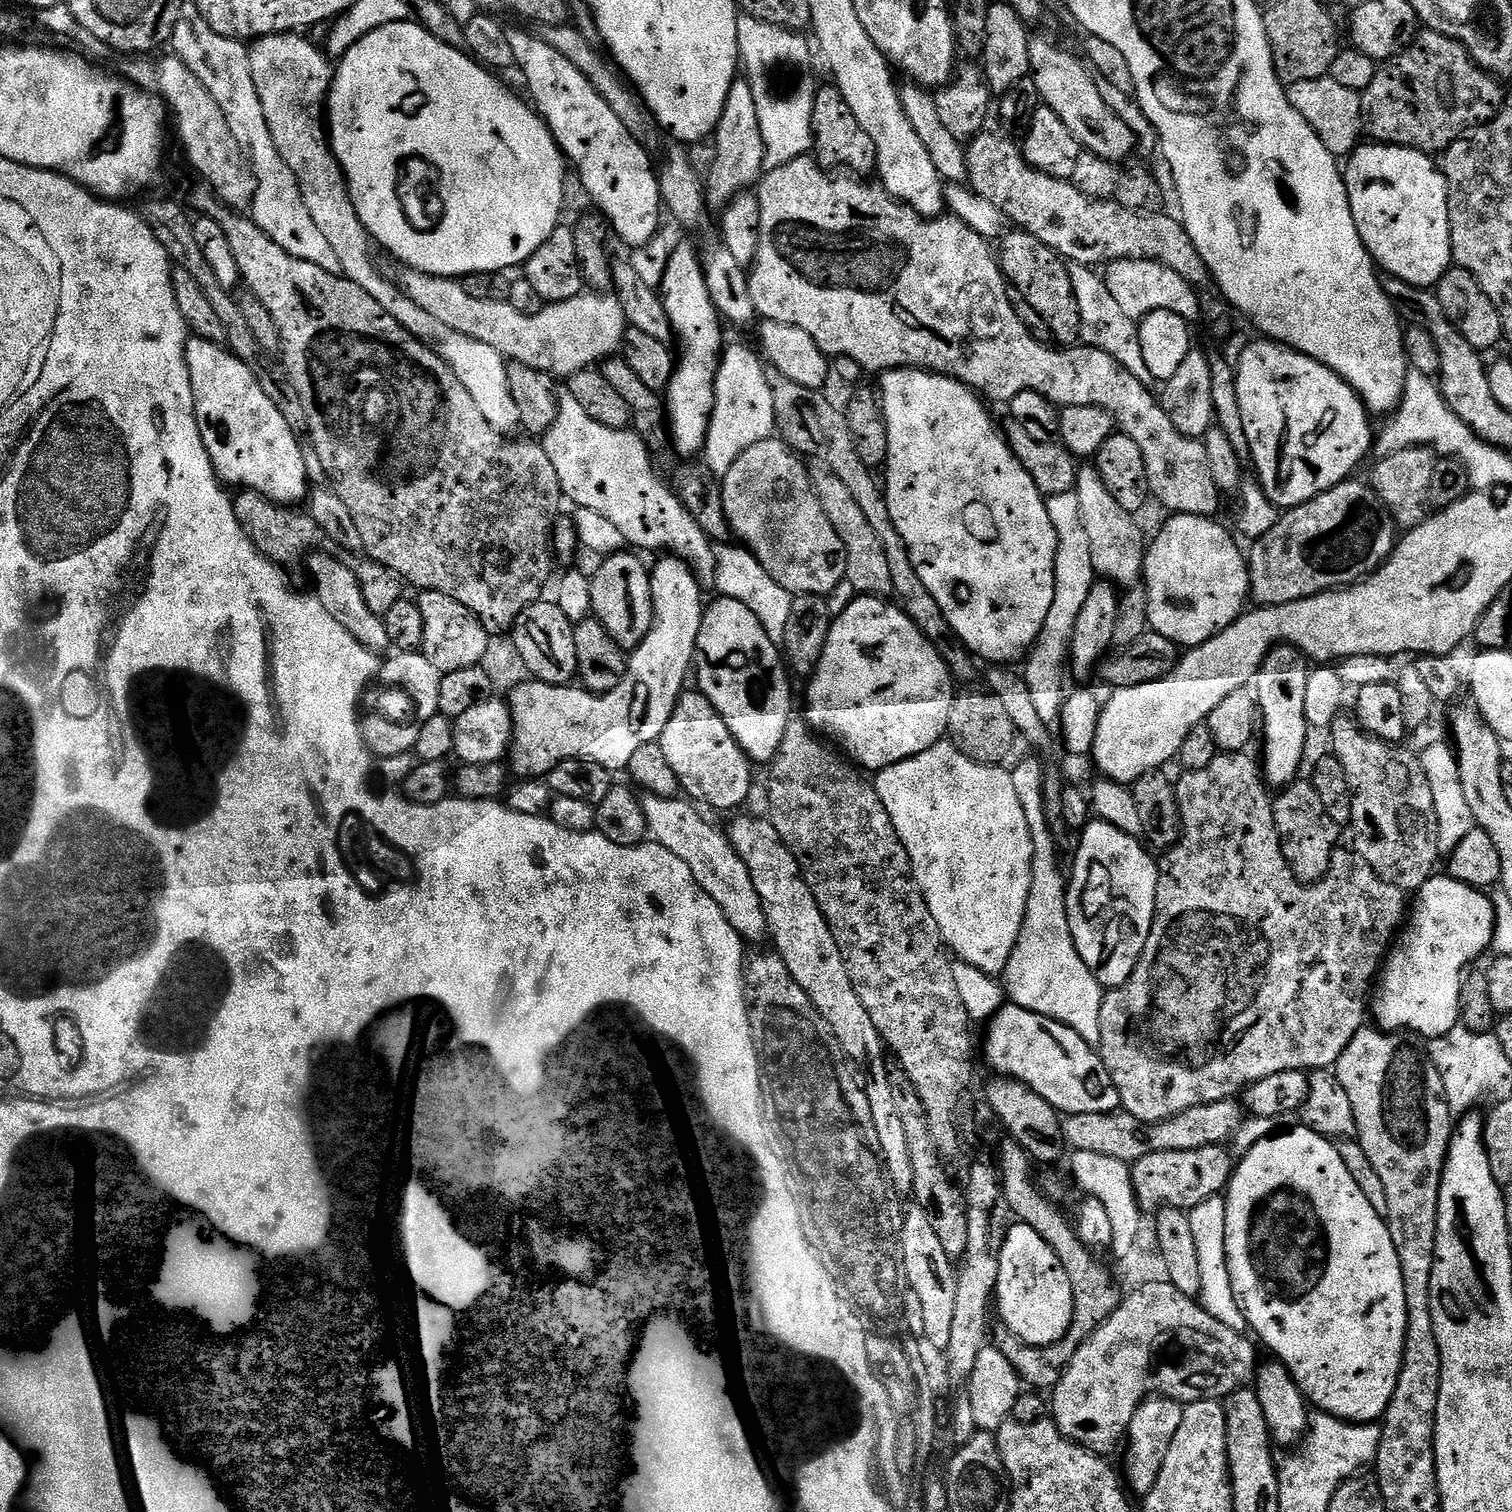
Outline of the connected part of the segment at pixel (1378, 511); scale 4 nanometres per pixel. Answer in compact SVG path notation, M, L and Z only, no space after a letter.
M1349 478L1344 483L1334 486L1297 508L1287 509L1280 520L1265 536L1251 541L1252 549L1247 549L1248 587L1250 596L1257 605L1271 606L1298 602L1302 598L1317 596L1338 588L1347 588L1372 575L1398 543L1398 529L1388 508L1376 497L1376 491L1367 483L1359 484L1356 478Z

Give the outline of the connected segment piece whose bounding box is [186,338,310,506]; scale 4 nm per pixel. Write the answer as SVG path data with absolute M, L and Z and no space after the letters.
M199 338L189 339L186 362L190 370L192 393L196 399L198 430L221 481L228 486L237 484L235 487L240 490L262 494L275 504L296 506L299 505L299 500L307 501L310 496L308 460L300 449L297 429L288 424L282 410L278 410L278 406L266 398L266 390L262 390L252 371L227 347Z

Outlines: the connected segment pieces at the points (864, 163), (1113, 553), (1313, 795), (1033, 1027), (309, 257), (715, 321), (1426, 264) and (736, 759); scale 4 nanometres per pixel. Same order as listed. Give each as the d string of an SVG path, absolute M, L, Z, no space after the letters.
M828 82L825 88L815 89L812 97L812 139L814 159L825 169L847 170L860 178L871 177L876 172L878 150L874 150L874 141L866 130L862 130L858 118L854 118L854 110L846 106L846 98L842 98L835 83Z
M1094 466L1081 467L1076 474L1074 491L1078 494L1078 506L1082 510L1082 526L1086 526L1086 538L1090 538L1090 562L1101 580L1108 580L1117 589L1127 590L1141 583L1144 575L1146 536L1135 526L1133 513L1122 510L1114 494L1106 490L1106 482Z
M1293 782L1283 789L1279 797L1275 797L1272 813L1276 819L1276 833L1280 835L1282 854L1286 862L1294 870L1298 879L1315 882L1323 878L1332 864L1332 856L1338 851L1341 843L1341 825L1326 814L1322 806L1322 798L1318 798L1318 790L1314 790L1311 782Z
M1008 1002L996 1012L987 1027L988 1037L982 1040L982 1052L983 1055L984 1052L988 1055L988 1060L996 1071L993 1073L1030 1086L1036 1094L1042 1094L1042 1098L1046 1098L1046 1102L1050 1102L1050 1106L1054 1106L1057 1112L1064 1116L1106 1114L1121 1107L1120 1092L1099 1051L1085 1042L1070 1026Z
M199 18L177 20L176 27L172 29L170 47L174 55L182 58L182 62L186 62L186 66L198 74L206 90L214 94L214 102L222 106L222 114L226 114L226 122L230 122L230 130L234 130L234 138L238 138L248 154L258 178L258 194L250 209L256 225L274 242L278 242L282 250L294 254L294 258L314 262L314 266L322 266L322 270L327 272L342 273L342 262L338 262L330 242L326 242L318 226L314 226L314 218L310 218L310 210L306 210L294 170L282 162L282 154L278 154L274 138L270 138L270 126L266 126L266 114L262 114L262 102L258 102L258 90L254 90L254 78L250 74L248 48L239 40L218 34Z
M681 242L674 250L658 291L672 323L675 343L680 343L676 369L666 389L666 427L671 447L676 447L680 458L696 458L703 453L708 437L716 397L716 375L726 339L720 329L722 317L706 286L701 253L695 252L688 242Z
M1364 142L1357 147L1356 151L1347 157L1346 167L1343 169L1344 185L1350 198L1350 210L1354 214L1354 226L1358 226L1358 234L1370 253L1373 261L1381 273L1398 278L1410 286L1431 289L1440 279L1447 274L1448 269L1453 267L1452 243L1450 242L1450 222L1448 221L1448 183L1443 171L1438 167L1431 155L1419 152L1413 148L1403 148L1397 144L1378 144L1375 142Z
M681 692L674 714L670 714L670 722L666 722L666 730L662 730L658 743L662 754L666 754L666 762L670 762L674 774L678 774L681 789L689 792L687 795L697 805L709 804L720 812L728 812L747 802L752 792L753 761L748 759L703 692Z

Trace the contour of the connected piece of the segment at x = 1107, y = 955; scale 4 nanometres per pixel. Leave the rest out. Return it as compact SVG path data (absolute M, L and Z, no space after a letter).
M1096 818L1079 833L1074 848L1076 861L1067 881L1070 934L1082 962L1108 990L1120 988L1136 969L1156 917L1162 868L1140 843L1118 826Z

